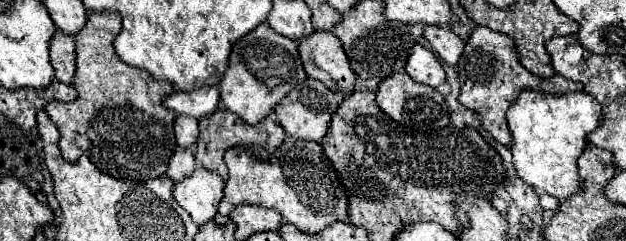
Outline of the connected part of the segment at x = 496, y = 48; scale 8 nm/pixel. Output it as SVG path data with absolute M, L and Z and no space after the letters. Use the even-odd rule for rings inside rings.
M477 26L473 34L469 36L465 44L465 52L459 60L459 82L461 82L461 96L459 102L465 108L471 108L481 114L483 128L489 130L489 134L499 140L505 146L513 144L513 136L509 134L509 126L505 122L505 114L509 106L517 100L517 94L525 90L537 90L545 94L565 94L565 92L581 92L579 82L569 82L567 78L561 78L559 74L551 78L539 78L535 74L529 74L525 66L521 66L517 58L517 46L513 38L501 32L493 32L487 26Z

